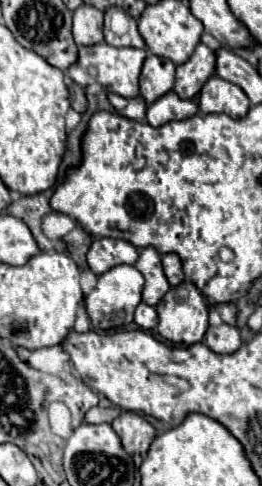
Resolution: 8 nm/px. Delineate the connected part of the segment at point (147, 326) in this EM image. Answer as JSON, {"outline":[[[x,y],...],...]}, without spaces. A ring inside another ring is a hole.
{"outline":[[[140,302],[138,308],[136,308],[136,312],[134,312],[134,322],[142,330],[152,330],[152,328],[158,326],[158,314],[156,314],[156,310],[152,306]]]}

